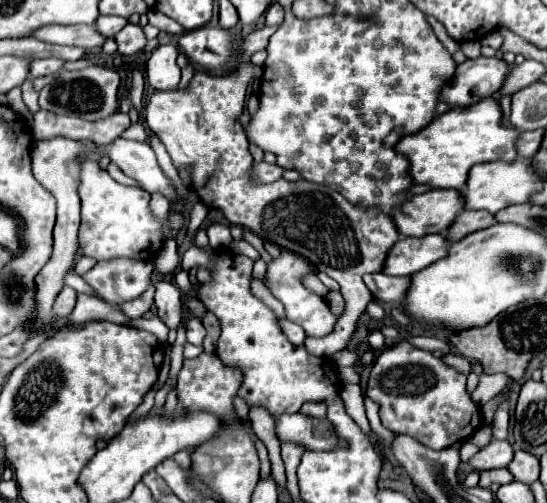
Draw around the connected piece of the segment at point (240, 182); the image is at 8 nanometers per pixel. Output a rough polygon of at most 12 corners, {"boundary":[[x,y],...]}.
{"boundary":[[251,64],[153,92],[145,120],[231,224],[339,282],[309,354],[347,348],[401,234],[327,186],[249,180]]}

